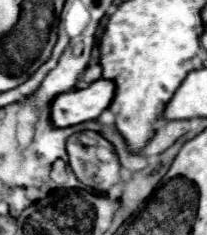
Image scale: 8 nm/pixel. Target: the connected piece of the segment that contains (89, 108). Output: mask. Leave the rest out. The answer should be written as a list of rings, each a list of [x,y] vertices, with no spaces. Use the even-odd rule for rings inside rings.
[[[98,79],[86,89],[58,95],[52,105],[52,123],[58,127],[70,127],[76,123],[98,119],[114,99],[114,91],[114,81]]]

